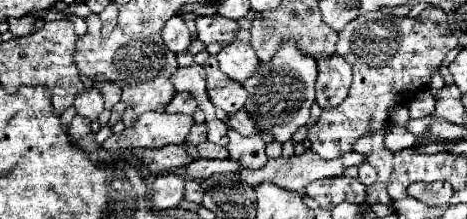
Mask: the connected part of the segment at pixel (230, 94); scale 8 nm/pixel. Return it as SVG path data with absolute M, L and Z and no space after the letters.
M209 55L209 59L203 63L203 69L207 73L207 93L211 103L227 113L239 111L247 101L247 93L243 85L231 81L225 73L221 73L215 55Z

